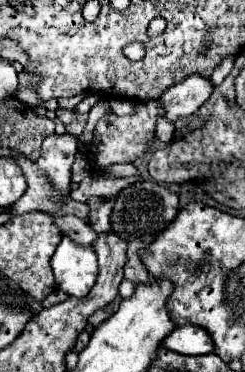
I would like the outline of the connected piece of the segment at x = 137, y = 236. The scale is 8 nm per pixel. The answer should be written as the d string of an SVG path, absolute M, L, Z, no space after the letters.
M138 181L118 193L118 197L114 199L114 207L112 207L112 229L118 231L120 235L124 235L128 241L128 263L124 267L126 279L130 279L134 283L150 281L146 267L138 259L138 249L152 243L156 239L156 235L166 229L166 225L174 219L176 213L178 213L178 195L170 193L166 187L162 187L158 183Z

